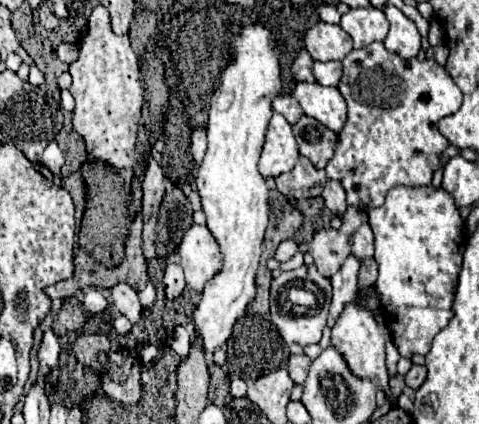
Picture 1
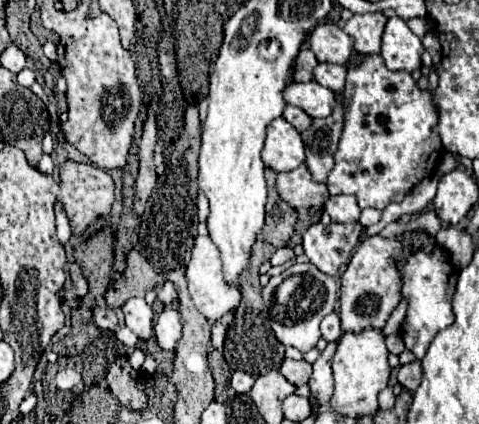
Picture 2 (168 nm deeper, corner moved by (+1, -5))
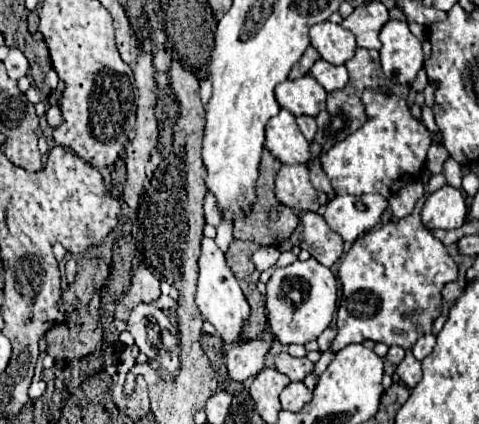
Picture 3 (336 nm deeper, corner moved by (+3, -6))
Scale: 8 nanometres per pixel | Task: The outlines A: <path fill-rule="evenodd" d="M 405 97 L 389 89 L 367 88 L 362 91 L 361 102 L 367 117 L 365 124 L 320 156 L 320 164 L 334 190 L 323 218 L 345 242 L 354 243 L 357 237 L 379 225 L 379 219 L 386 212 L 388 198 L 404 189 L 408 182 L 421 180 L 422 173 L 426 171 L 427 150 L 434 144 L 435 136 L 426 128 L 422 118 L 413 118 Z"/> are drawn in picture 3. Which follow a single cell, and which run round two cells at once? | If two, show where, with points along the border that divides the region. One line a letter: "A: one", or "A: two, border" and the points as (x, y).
A: two, border (333, 195), (343, 193), (353, 193), (356, 195), (376, 193), (387, 199)

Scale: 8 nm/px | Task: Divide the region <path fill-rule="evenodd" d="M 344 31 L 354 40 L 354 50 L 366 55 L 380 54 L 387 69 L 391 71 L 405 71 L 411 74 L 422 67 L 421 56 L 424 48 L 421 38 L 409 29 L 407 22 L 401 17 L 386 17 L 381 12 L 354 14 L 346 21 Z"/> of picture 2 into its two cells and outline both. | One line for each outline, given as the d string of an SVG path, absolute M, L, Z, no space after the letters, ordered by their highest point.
M381 12L354 14L346 21L344 31L354 40L354 50L358 53L380 54L382 31L387 21L388 17Z
M388 17L382 31L380 55L387 69L413 73L422 67L421 56L424 52L420 37L417 37L407 22L401 17Z

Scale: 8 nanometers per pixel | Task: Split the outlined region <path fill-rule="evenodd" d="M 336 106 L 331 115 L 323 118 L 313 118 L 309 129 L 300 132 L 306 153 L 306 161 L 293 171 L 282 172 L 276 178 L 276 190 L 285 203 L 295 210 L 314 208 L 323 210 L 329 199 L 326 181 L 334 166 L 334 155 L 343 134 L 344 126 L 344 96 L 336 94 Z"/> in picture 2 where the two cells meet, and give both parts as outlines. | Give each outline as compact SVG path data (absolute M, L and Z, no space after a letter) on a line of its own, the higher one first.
M336 94L336 106L331 115L313 118L309 129L300 132L306 153L304 161L313 180L326 183L334 166L334 155L343 134L344 96Z
M305 162L293 171L279 173L276 178L276 190L281 199L295 210L323 210L330 196L326 183L313 180Z

